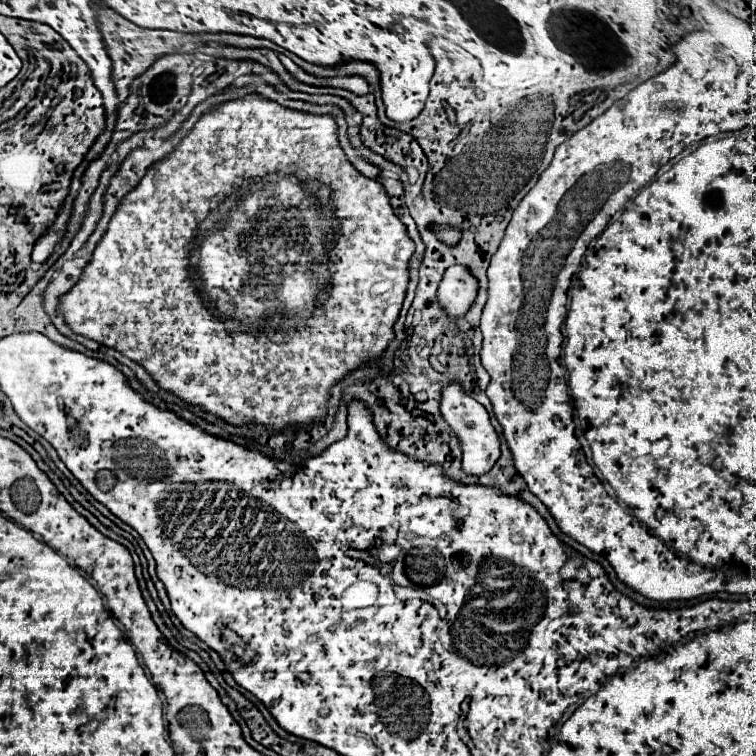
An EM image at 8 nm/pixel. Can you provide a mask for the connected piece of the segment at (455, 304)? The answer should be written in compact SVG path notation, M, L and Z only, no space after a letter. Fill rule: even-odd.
M453 265L445 271L437 295L445 313L457 319L473 305L477 295L477 279L463 265Z

